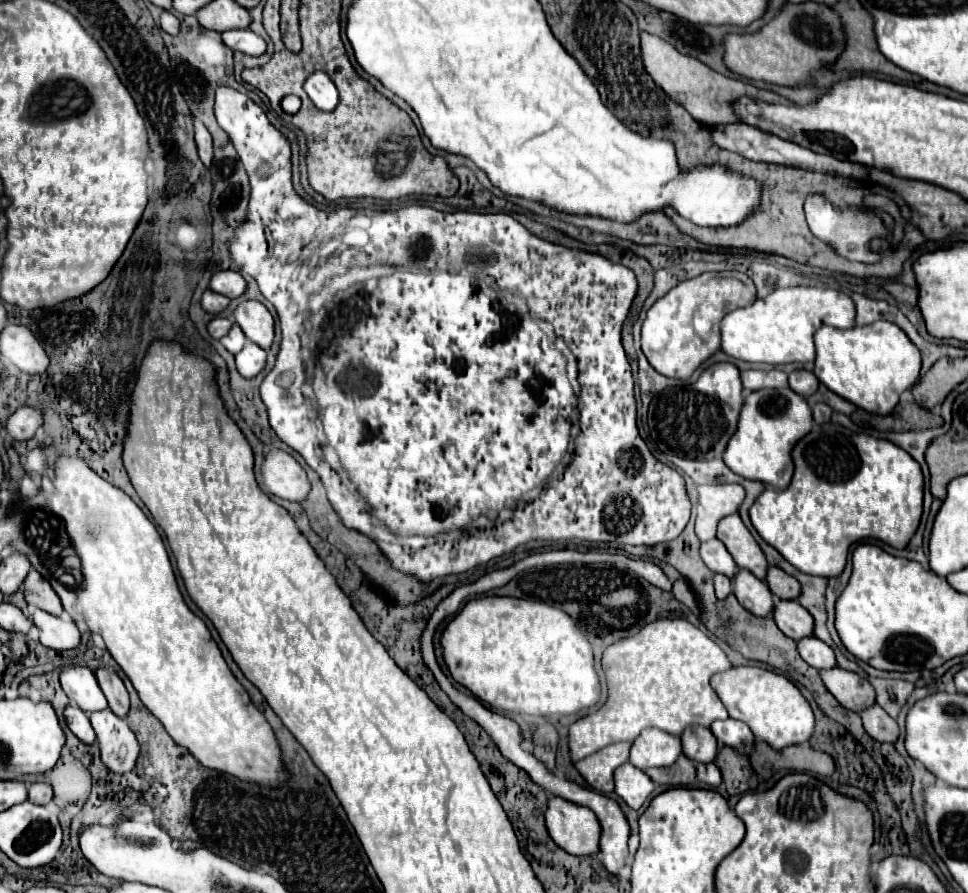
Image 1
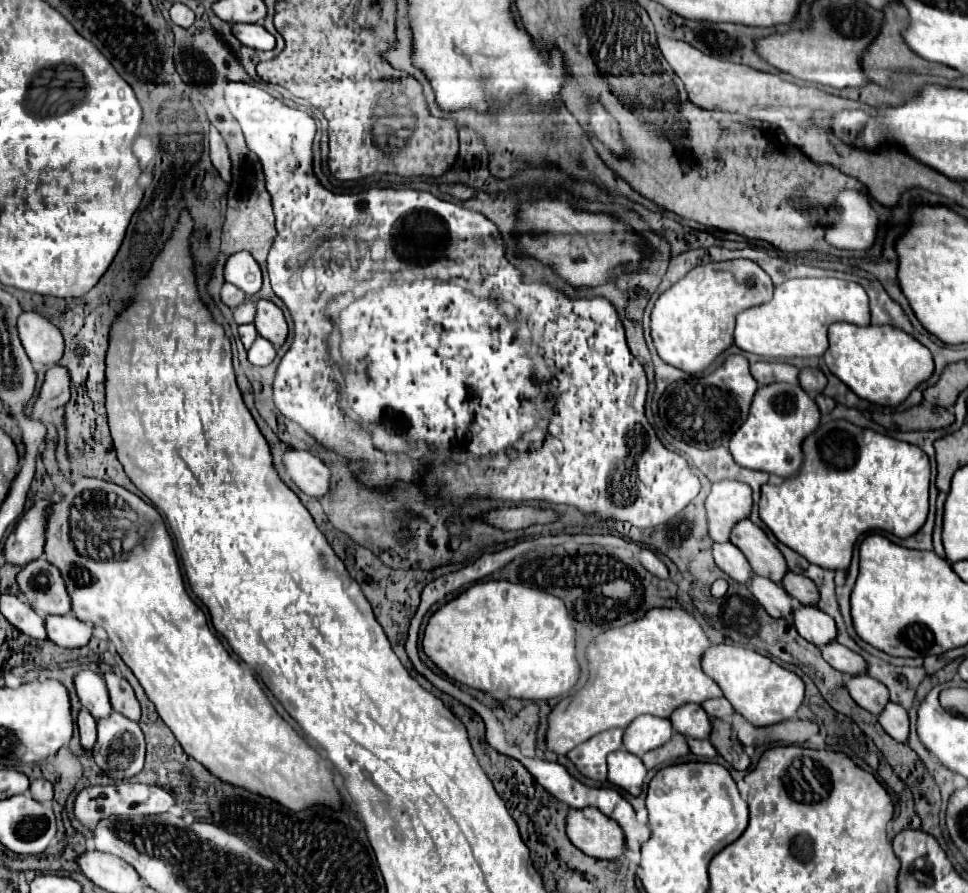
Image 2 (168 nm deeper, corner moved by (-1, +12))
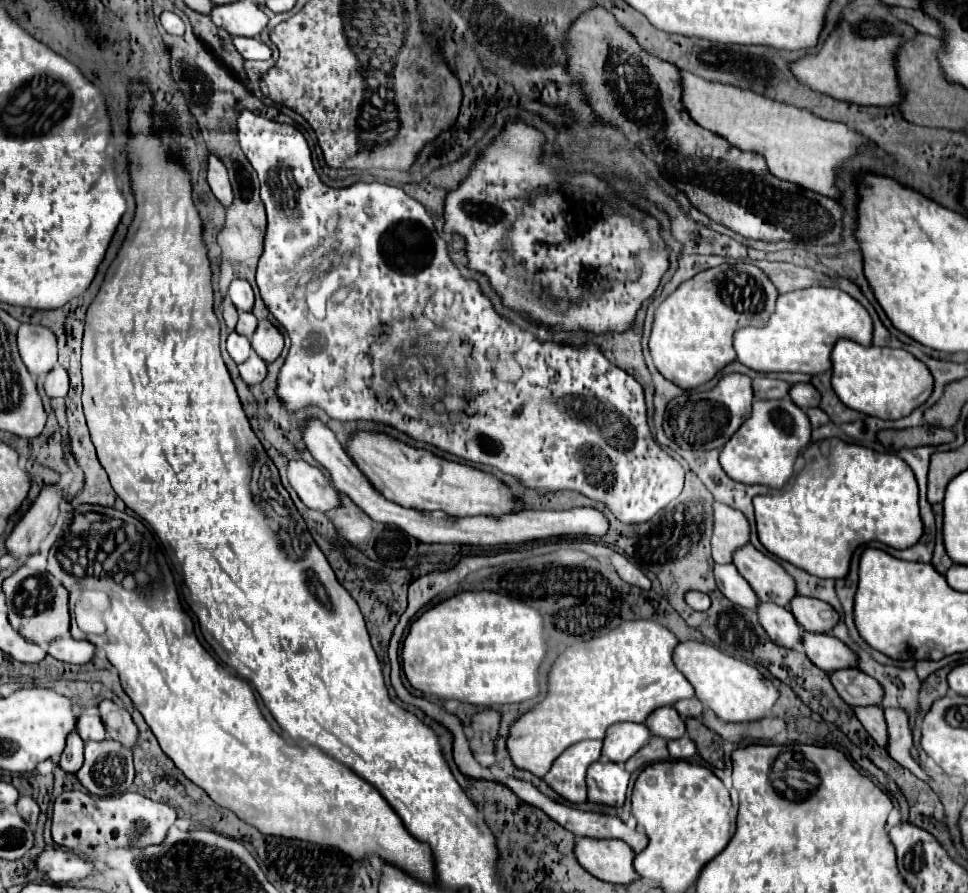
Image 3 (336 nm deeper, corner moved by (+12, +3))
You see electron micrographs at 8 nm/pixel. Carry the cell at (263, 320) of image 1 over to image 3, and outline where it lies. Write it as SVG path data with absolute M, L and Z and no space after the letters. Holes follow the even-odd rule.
M260 321L256 333L252 335L252 349L266 361L272 363L280 357L284 349L284 337L282 333L270 323L270 321Z

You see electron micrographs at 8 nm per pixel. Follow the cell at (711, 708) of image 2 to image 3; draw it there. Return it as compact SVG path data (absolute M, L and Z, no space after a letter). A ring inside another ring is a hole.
M696 697L676 701L674 709L680 713L682 719L688 719L688 717L702 717L702 703L700 703Z

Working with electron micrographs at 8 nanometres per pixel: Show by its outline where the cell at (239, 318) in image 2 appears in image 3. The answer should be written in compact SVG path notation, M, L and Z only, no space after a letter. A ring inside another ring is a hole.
M240 313L240 319L238 319L238 325L236 325L236 333L244 335L244 337L252 337L254 331L258 327L258 319L252 315L252 313Z

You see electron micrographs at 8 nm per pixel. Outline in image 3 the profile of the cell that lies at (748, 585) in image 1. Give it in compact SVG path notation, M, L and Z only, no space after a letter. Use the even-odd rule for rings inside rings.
M760 603L756 609L762 627L766 629L768 637L786 649L796 649L802 645L802 629L790 609L778 607L772 603Z

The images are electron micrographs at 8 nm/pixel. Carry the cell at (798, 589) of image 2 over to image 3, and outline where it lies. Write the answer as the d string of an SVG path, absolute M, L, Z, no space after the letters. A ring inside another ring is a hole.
M802 595L792 599L790 611L796 617L796 621L804 627L804 631L808 633L828 633L840 621L840 615L828 603L808 599Z

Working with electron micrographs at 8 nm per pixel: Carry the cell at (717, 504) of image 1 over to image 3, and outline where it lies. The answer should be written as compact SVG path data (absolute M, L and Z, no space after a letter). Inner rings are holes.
M714 503L714 535L712 557L716 563L732 563L732 555L750 543L750 523L744 513Z

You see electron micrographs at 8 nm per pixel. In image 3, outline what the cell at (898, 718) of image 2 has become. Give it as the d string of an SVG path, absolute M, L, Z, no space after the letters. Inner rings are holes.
M886 707L884 709L886 723L888 723L888 733L890 733L890 745L888 753L898 761L902 767L910 769L918 779L930 781L926 771L918 763L918 751L912 741L912 731L908 725L908 713L900 707Z

